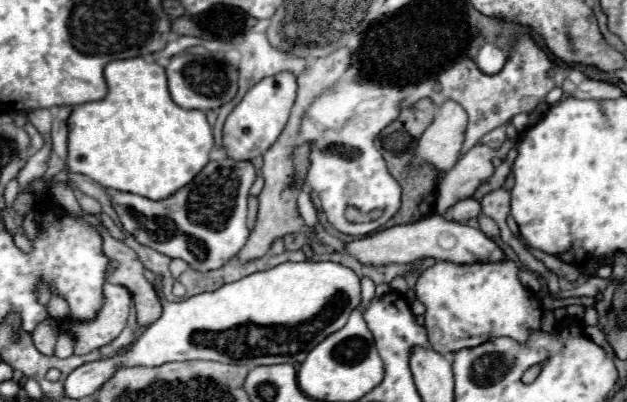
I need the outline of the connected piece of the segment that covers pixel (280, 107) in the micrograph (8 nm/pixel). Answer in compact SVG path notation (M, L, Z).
M289 72L263 78L259 84L255 84L233 108L233 112L225 122L223 148L227 156L233 160L253 160L257 156L263 156L281 136L295 102L295 94L297 94L297 82L295 76Z

